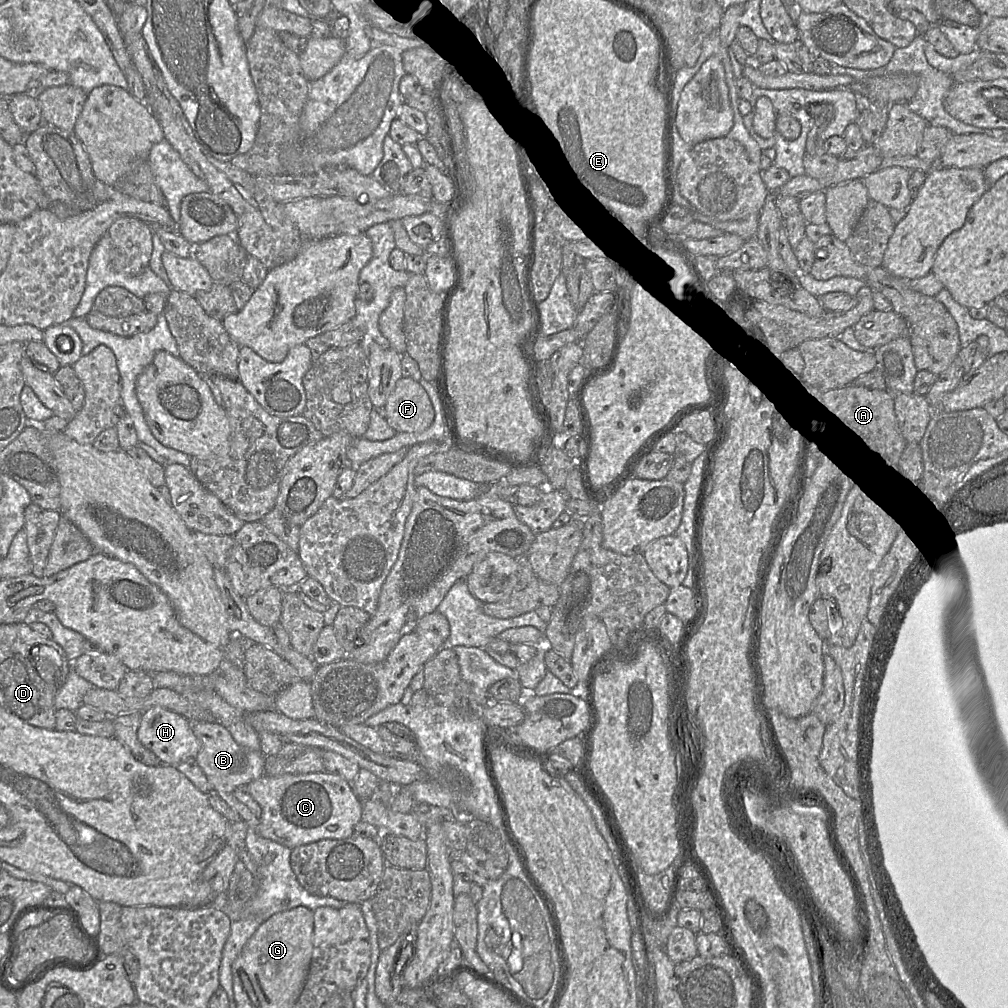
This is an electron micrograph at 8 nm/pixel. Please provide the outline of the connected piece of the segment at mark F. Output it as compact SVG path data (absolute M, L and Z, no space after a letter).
M401 377L384 405L384 418L397 432L421 433L433 423L435 410L419 382Z

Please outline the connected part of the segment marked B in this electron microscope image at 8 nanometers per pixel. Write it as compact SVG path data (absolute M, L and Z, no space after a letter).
M191 722L195 736L201 742L201 750L195 760L205 773L212 789L241 817L246 823L258 824L258 818L234 795L239 786L247 786L263 775L264 754L259 750L249 750L240 746L231 733L217 722Z

